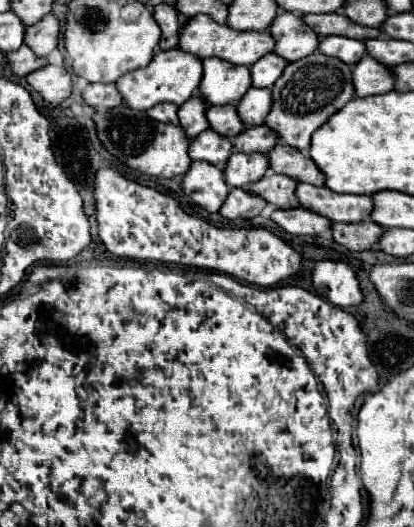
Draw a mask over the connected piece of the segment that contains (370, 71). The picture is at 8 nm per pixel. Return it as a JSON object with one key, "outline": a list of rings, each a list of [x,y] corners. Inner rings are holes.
{"outline":[[[363,56],[361,62],[353,68],[353,88],[357,98],[373,96],[373,94],[387,94],[395,86],[393,72],[373,60],[371,56]]]}

